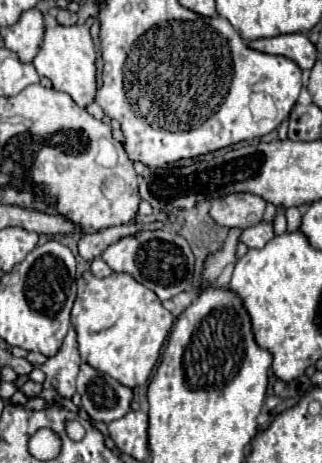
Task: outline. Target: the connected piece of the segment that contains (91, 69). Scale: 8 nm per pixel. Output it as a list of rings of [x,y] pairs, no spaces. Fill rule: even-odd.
[[[91,17],[83,25],[56,25],[52,29],[46,29],[42,49],[32,61],[36,71],[52,81],[54,89],[68,93],[82,109],[94,103],[96,97],[96,49],[89,31],[92,22],[94,18]]]

